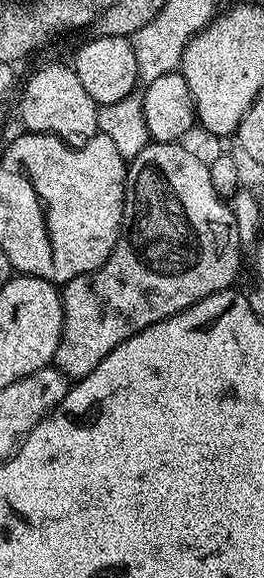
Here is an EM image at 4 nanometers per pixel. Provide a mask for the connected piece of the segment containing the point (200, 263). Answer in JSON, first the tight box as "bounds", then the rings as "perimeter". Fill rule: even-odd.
{"bounds":[53,141,240,380],"perimeter":[[[151,141],[136,158],[129,160],[122,228],[108,261],[104,261],[100,269],[84,273],[61,288],[62,336],[53,366],[67,380],[88,377],[116,345],[148,329],[148,325],[156,325],[156,321],[164,321],[204,297],[233,288],[230,286],[238,275],[240,242],[231,204],[223,201],[213,188],[207,160],[182,146],[186,145]]]}

